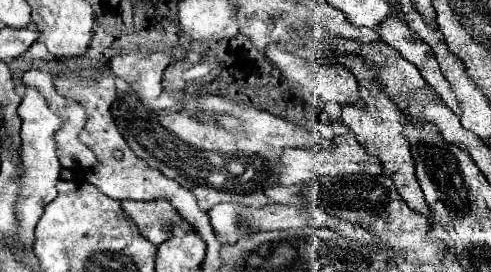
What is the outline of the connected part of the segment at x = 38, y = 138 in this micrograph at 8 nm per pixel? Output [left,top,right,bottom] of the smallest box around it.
[16,87,62,251]

